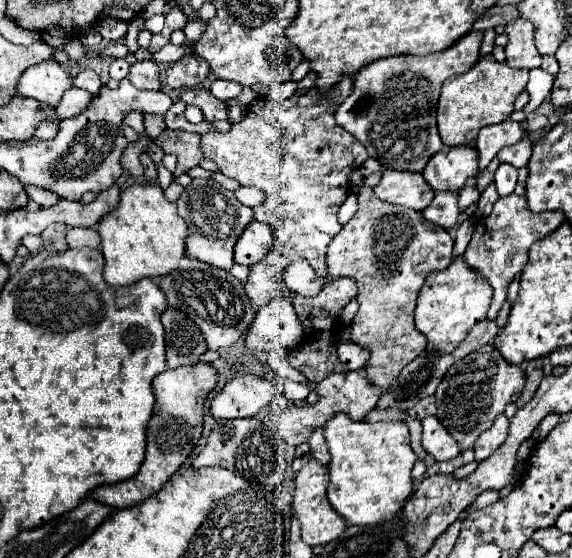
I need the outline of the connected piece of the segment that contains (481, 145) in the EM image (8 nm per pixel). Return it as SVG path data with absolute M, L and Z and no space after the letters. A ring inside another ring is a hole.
M504 120L502 124L490 124L486 128L482 128L482 132L478 134L476 140L476 150L478 150L478 174L474 178L478 178L482 174L482 170L490 164L490 160L498 154L500 148L516 144L518 140L524 138L524 126L514 122L514 120Z

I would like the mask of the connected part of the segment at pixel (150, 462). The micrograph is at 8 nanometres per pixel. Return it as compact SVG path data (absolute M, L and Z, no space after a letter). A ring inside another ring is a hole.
M198 362L194 366L182 366L174 370L164 370L152 382L152 390L156 396L154 416L148 424L148 452L140 466L140 470L118 484L104 484L90 492L90 498L112 506L112 508L128 508L134 506L166 484L166 480L188 460L192 450L196 448L202 434L202 412L208 392L216 386L218 376L210 364Z

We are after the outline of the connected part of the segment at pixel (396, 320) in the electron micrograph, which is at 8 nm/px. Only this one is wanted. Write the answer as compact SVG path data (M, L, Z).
M362 186L358 212L328 244L330 276L352 276L358 284L356 302L360 308L350 324L350 342L370 352L364 370L370 382L382 390L426 348L426 338L414 326L416 298L428 272L444 270L450 264L452 246L454 240L444 228L430 224L422 212L382 202L370 186Z

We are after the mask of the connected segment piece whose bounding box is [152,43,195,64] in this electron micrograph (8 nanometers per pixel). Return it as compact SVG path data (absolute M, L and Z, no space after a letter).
M195 43L191 45L180 45L176 46L176 44L168 44L168 46L164 46L160 52L156 52L156 54L152 54L152 60L156 62L156 64L162 64L162 62L174 62L174 60L180 60L182 56L186 56L186 54L192 54Z

